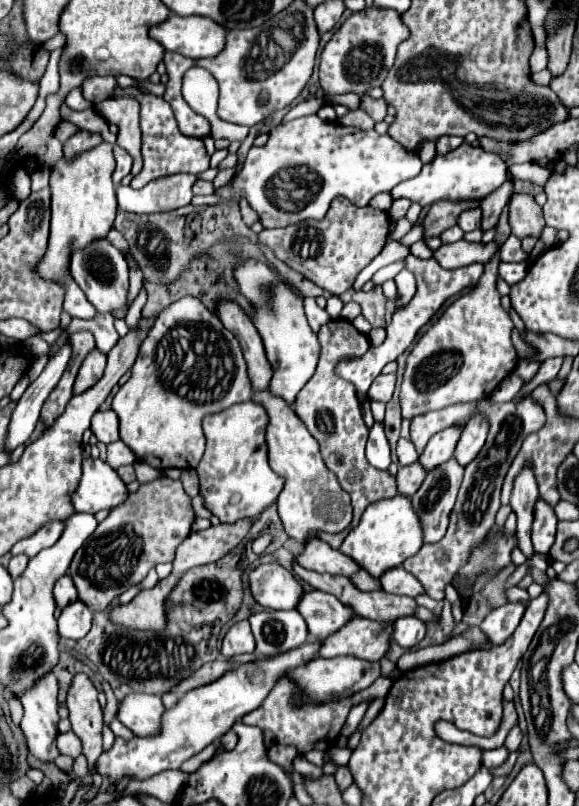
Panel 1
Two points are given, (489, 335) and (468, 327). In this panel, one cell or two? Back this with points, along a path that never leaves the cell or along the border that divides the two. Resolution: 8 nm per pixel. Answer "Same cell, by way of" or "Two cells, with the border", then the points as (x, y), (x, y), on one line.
Same cell, by way of (479, 330)

